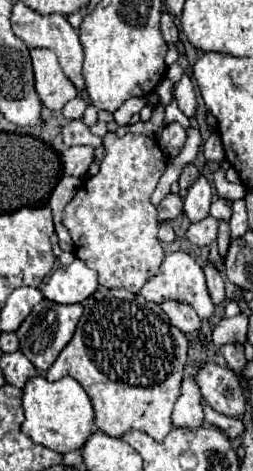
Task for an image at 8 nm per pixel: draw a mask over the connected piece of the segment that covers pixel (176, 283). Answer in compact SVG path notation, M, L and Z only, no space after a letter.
M172 252L172 254L168 254L164 258L164 262L162 262L160 274L150 278L150 282L146 282L146 286L140 290L140 294L146 300L156 302L156 304L160 304L166 298L186 302L186 304L190 304L198 312L200 318L208 318L214 312L214 302L210 300L210 294L206 290L206 280L204 280L202 268L186 252Z

